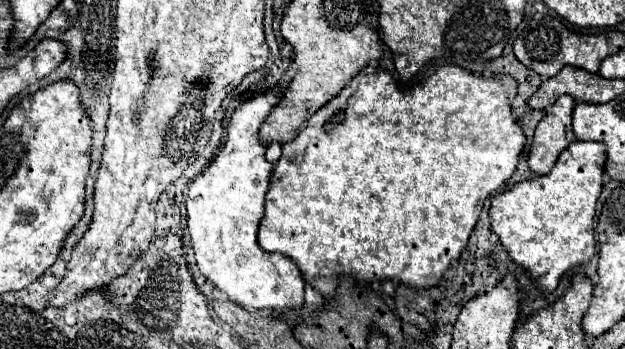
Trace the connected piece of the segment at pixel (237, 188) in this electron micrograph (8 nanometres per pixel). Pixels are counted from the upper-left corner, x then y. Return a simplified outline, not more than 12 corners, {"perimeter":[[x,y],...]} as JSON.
{"perimeter":[[278,84],[236,106],[190,184],[200,272],[246,310],[304,304],[258,244],[272,172],[258,130]]}

